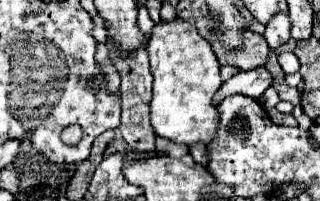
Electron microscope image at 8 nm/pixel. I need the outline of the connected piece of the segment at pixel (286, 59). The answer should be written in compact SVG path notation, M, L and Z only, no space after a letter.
M284 52L278 55L278 62L285 74L298 72L300 63L293 52Z

